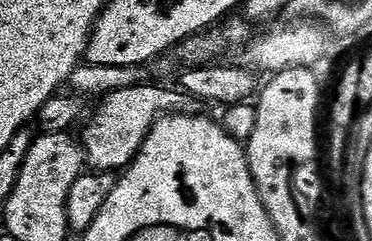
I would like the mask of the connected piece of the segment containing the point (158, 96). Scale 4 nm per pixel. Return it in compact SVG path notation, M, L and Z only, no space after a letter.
M146 83L105 94L98 104L102 105L98 109L96 106L84 122L85 134L80 134L79 137L90 170L101 175L110 175L109 173L116 174L128 169L143 147L153 125L162 115L194 112L194 98L184 91L178 91L176 88L164 89L165 87L161 83Z

